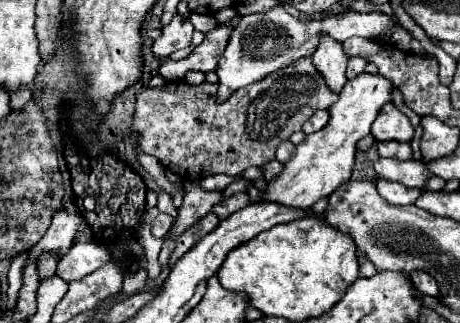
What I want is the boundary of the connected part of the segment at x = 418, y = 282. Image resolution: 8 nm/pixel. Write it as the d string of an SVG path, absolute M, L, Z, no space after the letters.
M415 270L415 272L411 272L411 280L413 280L413 286L419 292L423 292L427 296L433 296L433 298L439 298L439 284L437 284L437 280L433 276Z

